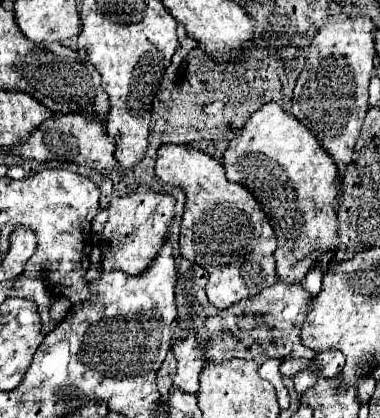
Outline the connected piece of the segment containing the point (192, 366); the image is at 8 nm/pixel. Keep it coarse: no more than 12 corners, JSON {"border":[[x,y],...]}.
{"border":[[196,338],[174,342],[174,386],[196,394],[206,362]]}

